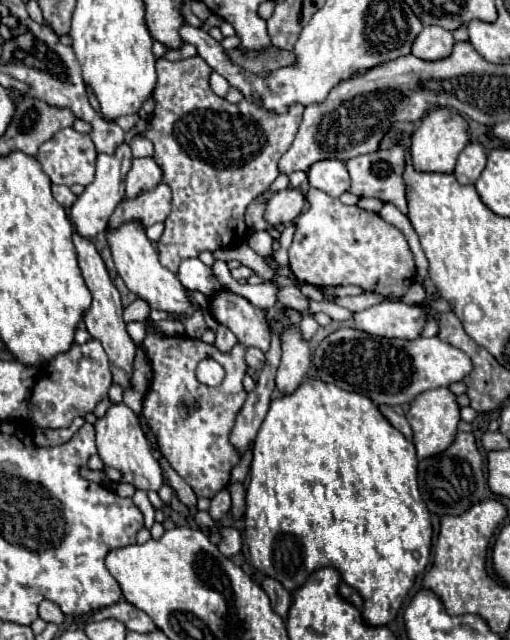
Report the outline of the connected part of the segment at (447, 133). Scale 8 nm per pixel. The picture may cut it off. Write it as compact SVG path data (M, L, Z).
M435 109L423 117L421 125L413 131L411 137L413 137L411 157L413 157L415 169L437 171L437 173L453 173L461 149L469 143L469 125L459 113L453 113L449 109Z

